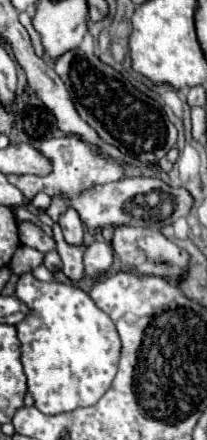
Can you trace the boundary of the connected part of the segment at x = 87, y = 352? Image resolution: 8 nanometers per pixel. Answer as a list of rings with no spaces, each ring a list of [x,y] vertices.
[[[32,274],[20,276],[20,282],[16,286],[16,296],[30,306],[28,318],[16,324],[16,330],[22,342],[22,364],[28,376],[28,392],[34,396],[36,402],[34,406],[44,414],[62,414],[82,406],[96,404],[112,384],[120,358],[120,338],[108,314],[104,314],[92,302],[92,298],[86,292],[82,292],[78,286],[40,282]]]

